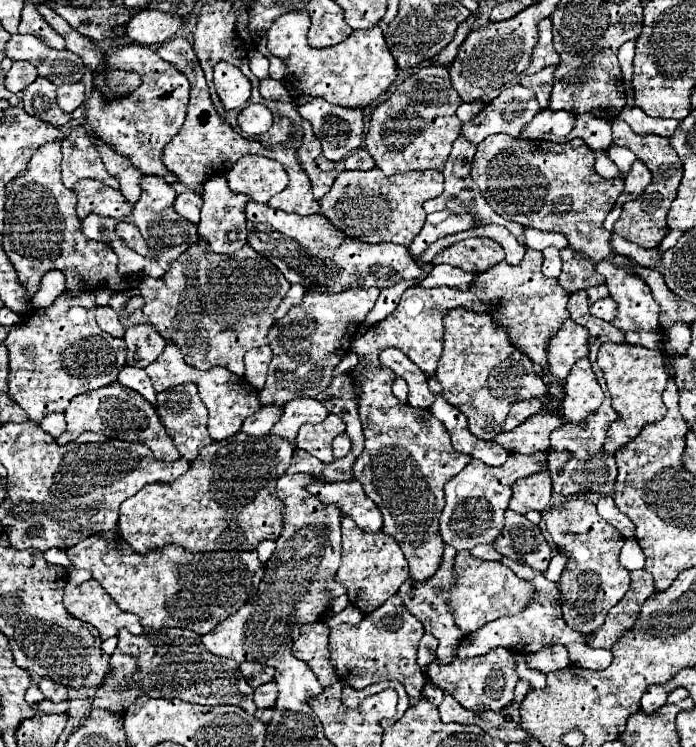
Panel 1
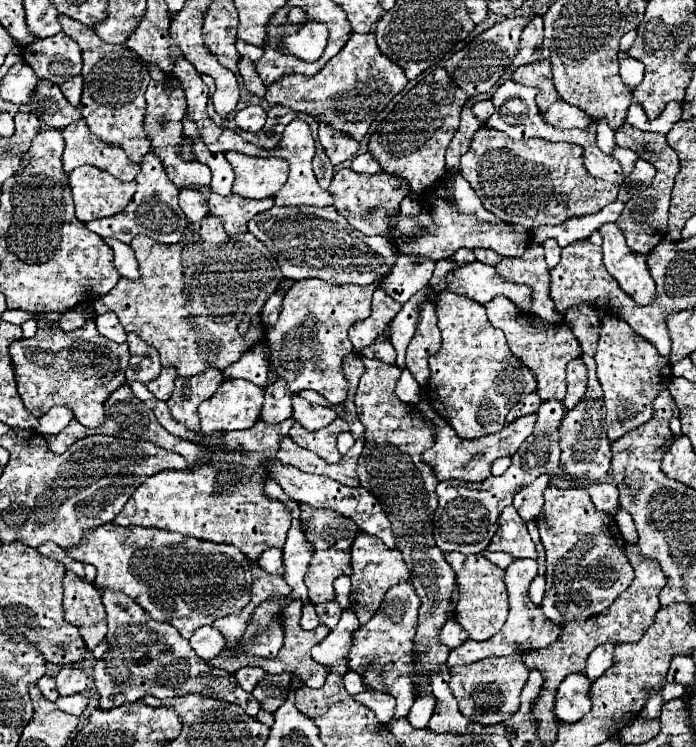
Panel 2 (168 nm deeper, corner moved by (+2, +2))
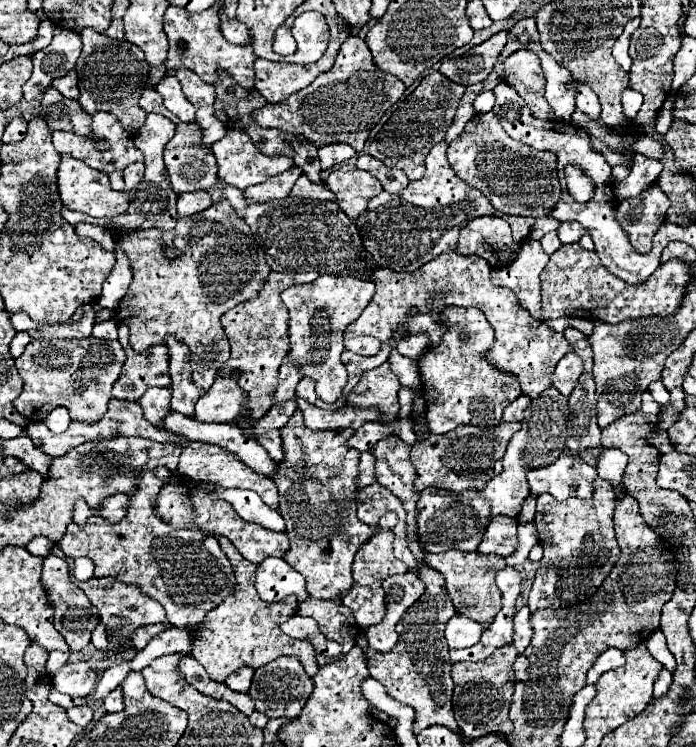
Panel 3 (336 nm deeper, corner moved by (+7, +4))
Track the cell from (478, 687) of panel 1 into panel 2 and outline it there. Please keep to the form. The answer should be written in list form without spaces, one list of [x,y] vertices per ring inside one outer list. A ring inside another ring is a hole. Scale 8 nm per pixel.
[[[514,653],[506,657],[490,657],[484,661],[450,667],[450,677],[450,689],[458,701],[460,713],[466,715],[470,721],[494,725],[498,721],[506,721],[506,717],[510,717],[518,709],[518,697],[528,679],[528,669],[524,665],[522,655]]]

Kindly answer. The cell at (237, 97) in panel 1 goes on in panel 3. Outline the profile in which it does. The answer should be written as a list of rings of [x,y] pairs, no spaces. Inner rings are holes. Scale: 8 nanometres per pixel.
[[[171,5],[165,11],[165,27],[163,29],[165,29],[165,35],[169,39],[169,51],[167,51],[167,59],[161,67],[149,69],[149,85],[157,85],[165,77],[167,71],[185,67],[185,69],[195,71],[209,85],[213,85],[217,81],[217,71],[225,71],[241,87],[245,87],[245,89],[253,87],[253,81],[255,81],[253,63],[257,59],[257,55],[253,53],[253,45],[251,43],[233,45],[223,37],[221,29],[219,29],[217,7],[205,9],[201,13],[189,13],[189,11],[183,11],[181,7]]]

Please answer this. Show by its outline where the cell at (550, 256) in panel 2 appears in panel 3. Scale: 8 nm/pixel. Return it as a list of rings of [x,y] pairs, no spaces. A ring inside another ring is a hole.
[[[551,231],[551,233],[547,233],[547,235],[541,239],[541,245],[543,245],[543,249],[545,249],[547,255],[553,255],[553,253],[563,245],[563,243],[559,241],[557,231]]]

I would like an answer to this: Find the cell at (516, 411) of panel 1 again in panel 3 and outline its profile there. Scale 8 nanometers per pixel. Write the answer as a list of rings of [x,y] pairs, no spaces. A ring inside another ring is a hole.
[[[521,395],[519,399],[511,401],[511,403],[505,407],[503,421],[523,421],[523,411],[527,409],[529,401],[531,401],[531,399],[529,399],[527,395]]]

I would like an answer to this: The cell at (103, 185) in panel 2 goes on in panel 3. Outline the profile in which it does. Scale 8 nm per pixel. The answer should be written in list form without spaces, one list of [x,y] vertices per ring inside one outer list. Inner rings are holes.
[[[61,155],[61,163],[57,169],[57,189],[59,189],[61,203],[73,211],[81,211],[93,217],[115,217],[115,215],[125,213],[129,207],[129,193],[141,179],[143,179],[143,163],[135,163],[125,169],[125,189],[123,191],[111,189],[107,173],[91,169],[89,165],[69,155]]]

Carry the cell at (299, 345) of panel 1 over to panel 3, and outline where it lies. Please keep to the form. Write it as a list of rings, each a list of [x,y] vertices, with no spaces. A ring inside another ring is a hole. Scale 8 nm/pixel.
[[[321,275],[309,285],[295,285],[281,293],[289,309],[289,341],[291,351],[287,357],[297,359],[301,373],[317,383],[317,395],[325,403],[335,403],[347,383],[347,371],[339,361],[343,347],[343,331],[353,323],[373,297],[375,285],[371,281],[355,279],[349,275]]]

